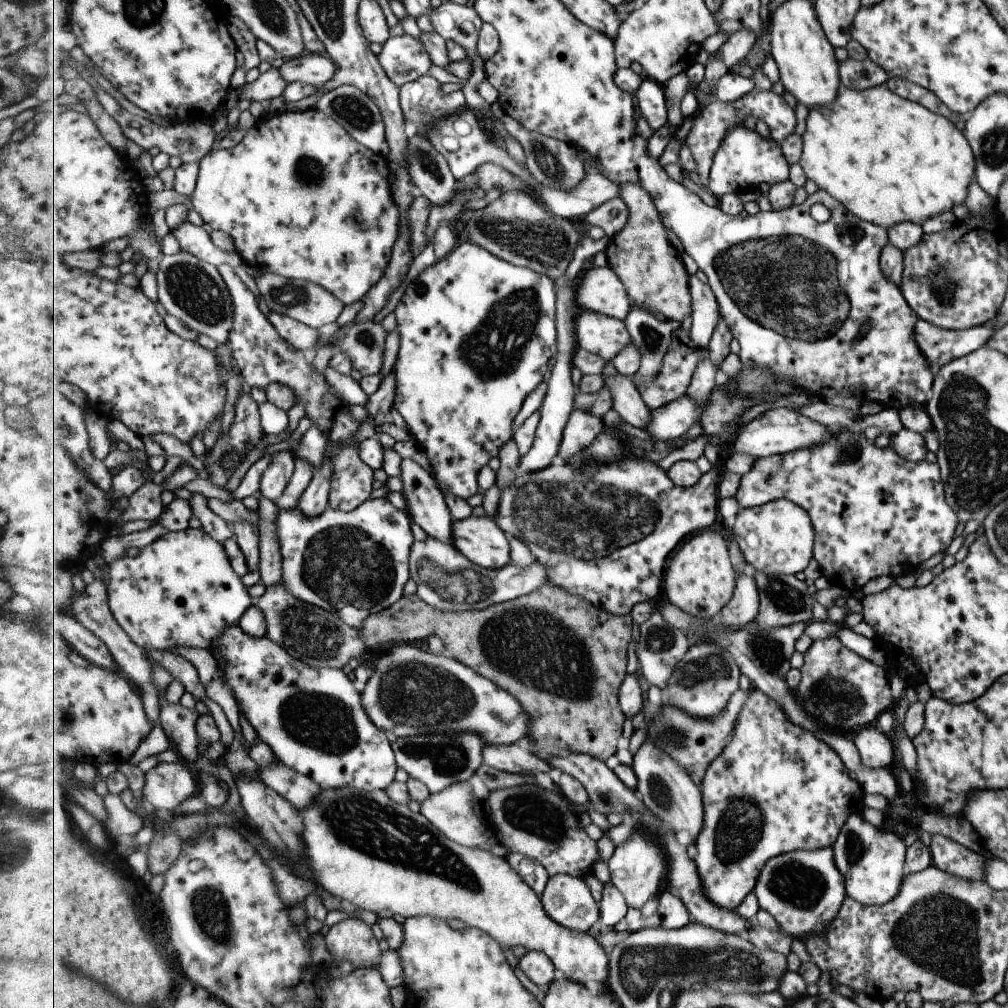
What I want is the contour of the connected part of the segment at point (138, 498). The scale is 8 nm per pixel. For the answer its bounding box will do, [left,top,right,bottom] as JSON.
[121,481,166,523]

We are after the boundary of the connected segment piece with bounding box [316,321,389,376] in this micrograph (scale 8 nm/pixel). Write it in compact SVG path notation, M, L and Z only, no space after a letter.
M355 321L337 328L322 345L317 344L316 350L329 345L333 355L338 352L348 354L354 370L363 376L381 375L388 334L381 321Z

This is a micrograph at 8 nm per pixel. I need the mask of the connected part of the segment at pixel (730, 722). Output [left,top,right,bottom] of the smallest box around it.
[646,690,751,770]

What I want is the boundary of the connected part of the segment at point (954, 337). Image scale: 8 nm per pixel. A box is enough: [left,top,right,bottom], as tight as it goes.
[913,319,994,372]

